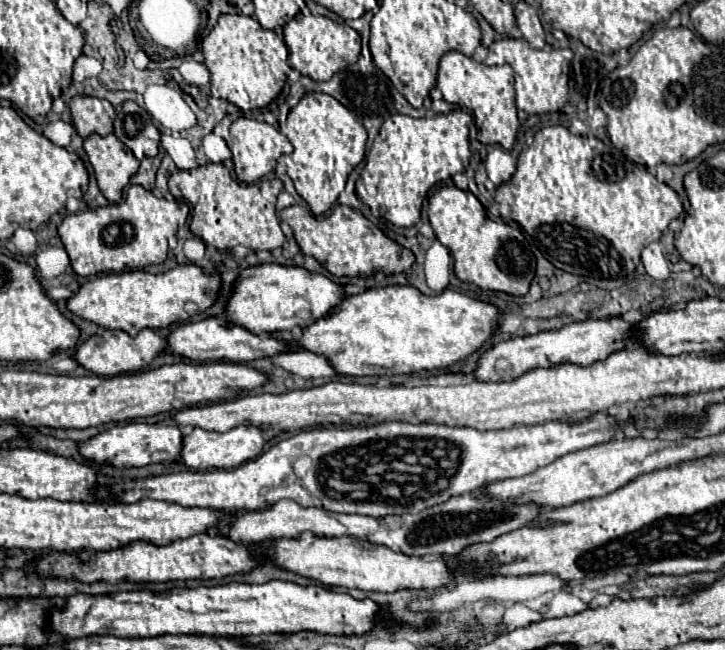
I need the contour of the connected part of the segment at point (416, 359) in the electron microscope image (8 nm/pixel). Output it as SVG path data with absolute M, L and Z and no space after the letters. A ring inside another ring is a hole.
M388 285L378 289L368 289L364 293L346 297L340 305L334 307L334 313L328 313L304 327L302 337L296 341L302 349L324 355L328 363L338 371L338 375L348 377L392 377L408 375L422 369L440 369L456 363L458 359L474 353L490 335L496 331L498 309L490 303L476 301L458 291L444 289L438 295L424 295L412 285Z

